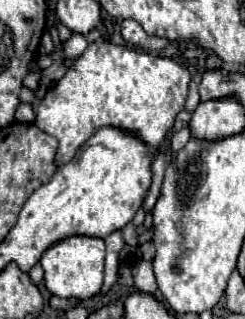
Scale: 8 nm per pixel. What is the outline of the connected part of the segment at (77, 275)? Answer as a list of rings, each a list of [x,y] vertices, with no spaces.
[[[67,237],[43,253],[41,265],[45,271],[45,285],[51,295],[59,299],[85,301],[97,295],[103,287],[105,243],[99,237]]]

